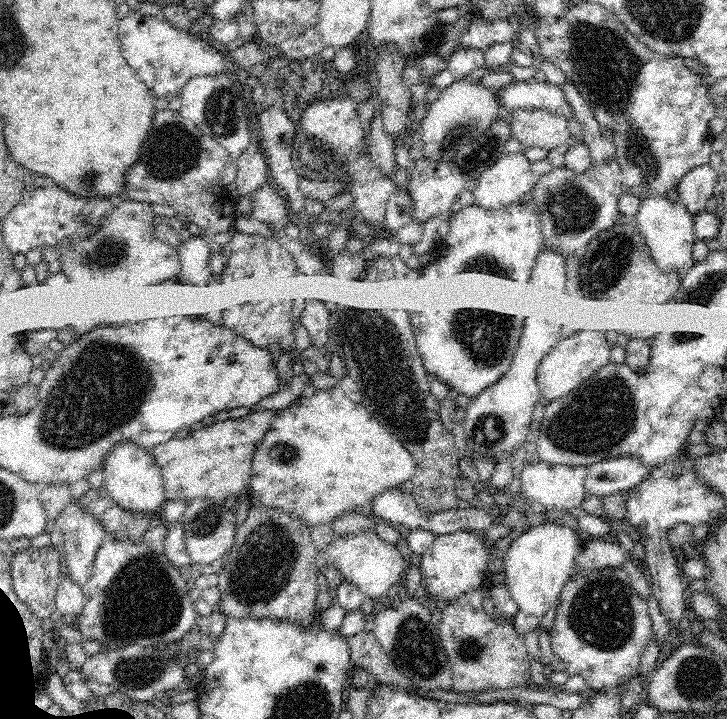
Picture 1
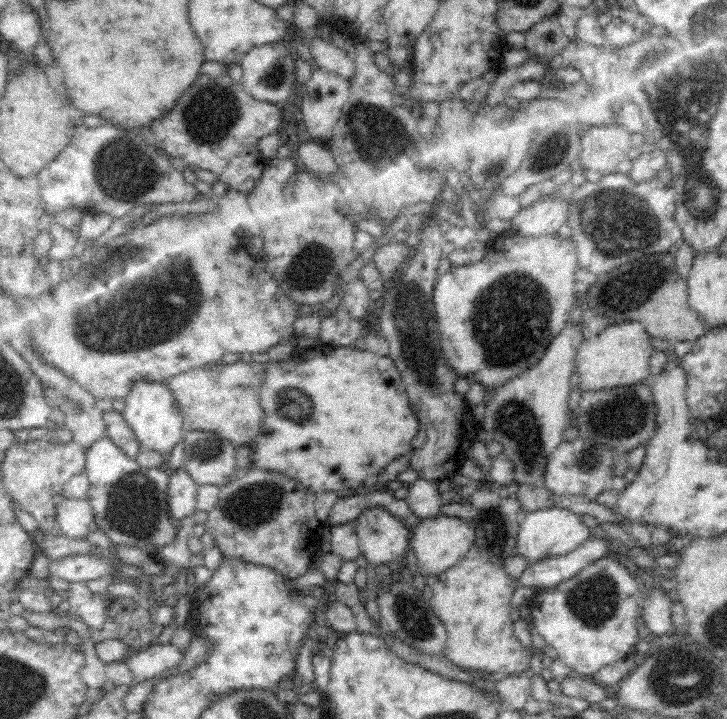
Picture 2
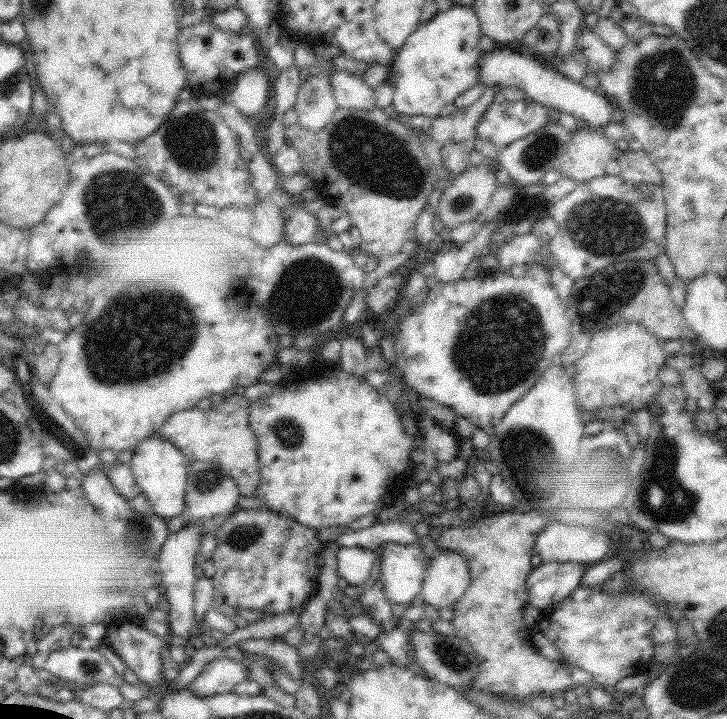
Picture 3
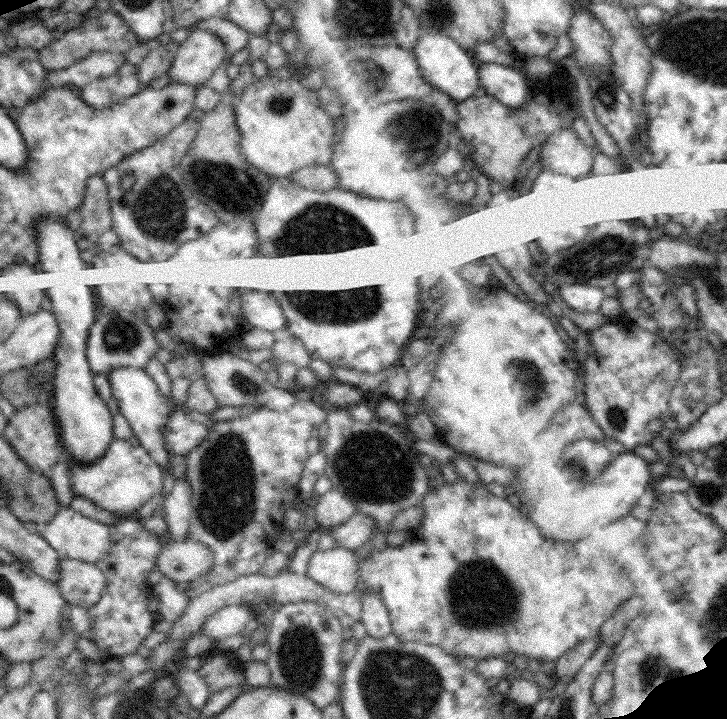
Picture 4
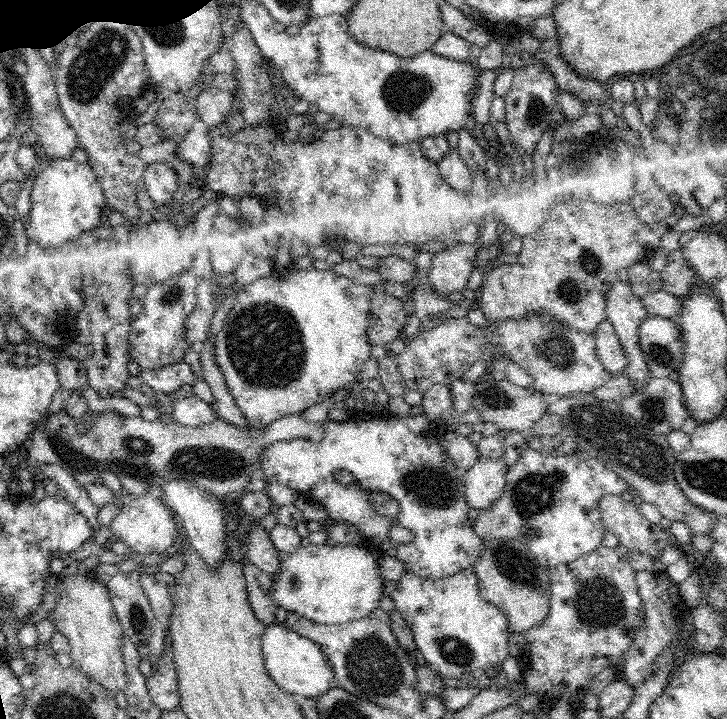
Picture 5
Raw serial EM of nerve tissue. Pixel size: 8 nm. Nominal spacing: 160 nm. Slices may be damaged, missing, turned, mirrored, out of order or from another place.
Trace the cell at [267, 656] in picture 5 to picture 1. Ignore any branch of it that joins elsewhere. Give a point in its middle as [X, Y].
[537, 566]

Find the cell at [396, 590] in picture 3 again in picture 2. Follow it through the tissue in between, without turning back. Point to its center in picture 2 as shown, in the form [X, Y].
[383, 538]

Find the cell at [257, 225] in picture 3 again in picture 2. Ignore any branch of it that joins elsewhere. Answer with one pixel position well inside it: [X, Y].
[267, 200]

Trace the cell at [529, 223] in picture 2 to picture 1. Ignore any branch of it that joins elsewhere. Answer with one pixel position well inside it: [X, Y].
[513, 176]

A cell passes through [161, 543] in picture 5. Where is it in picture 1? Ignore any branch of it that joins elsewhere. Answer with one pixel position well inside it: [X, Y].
[459, 562]

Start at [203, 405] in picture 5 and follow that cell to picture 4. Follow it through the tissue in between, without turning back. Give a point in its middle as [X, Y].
[580, 297]

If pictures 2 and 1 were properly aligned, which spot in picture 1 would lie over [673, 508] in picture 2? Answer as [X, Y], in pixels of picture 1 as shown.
[667, 505]

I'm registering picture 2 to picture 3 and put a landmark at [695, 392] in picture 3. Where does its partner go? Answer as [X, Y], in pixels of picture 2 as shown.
[695, 391]

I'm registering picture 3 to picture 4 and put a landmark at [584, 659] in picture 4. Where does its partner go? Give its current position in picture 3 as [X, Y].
[40, 384]

